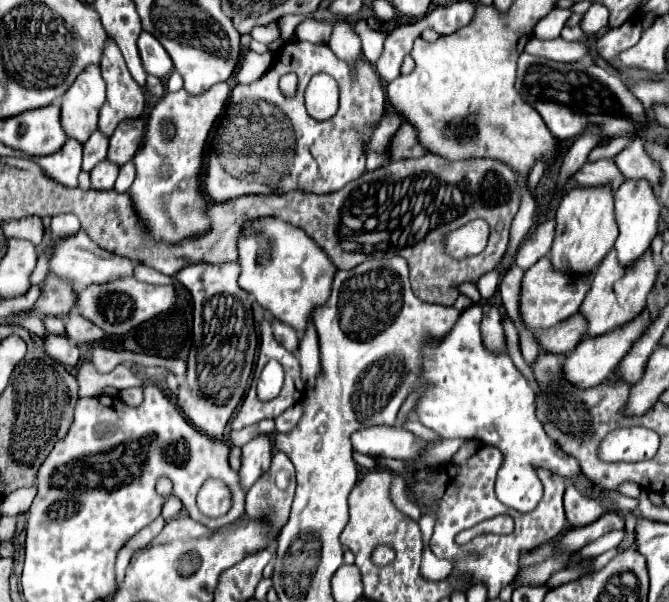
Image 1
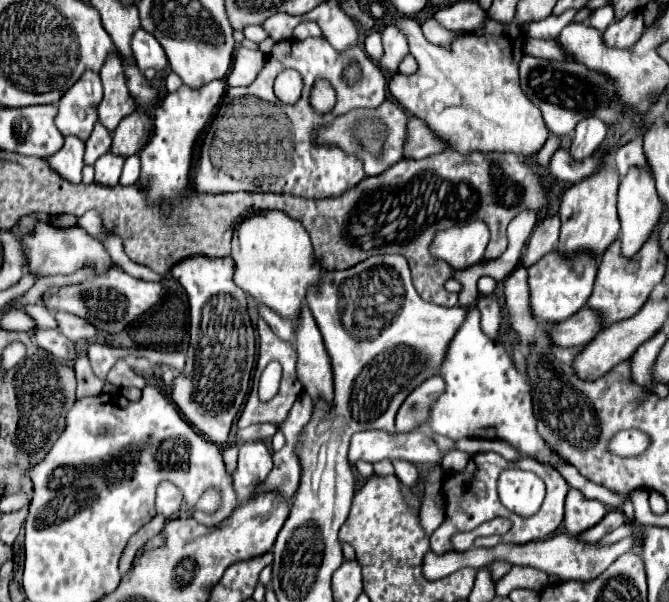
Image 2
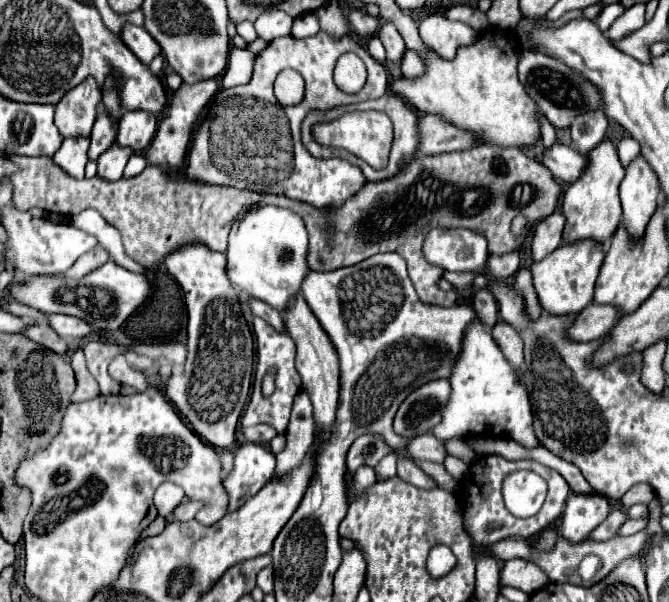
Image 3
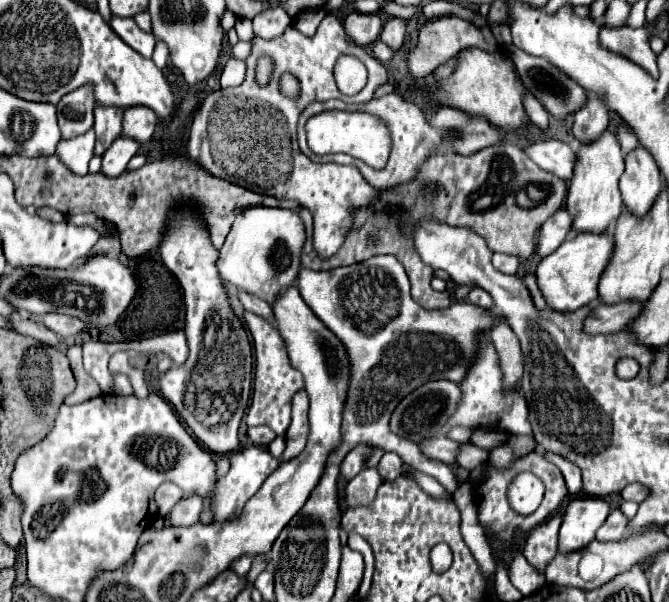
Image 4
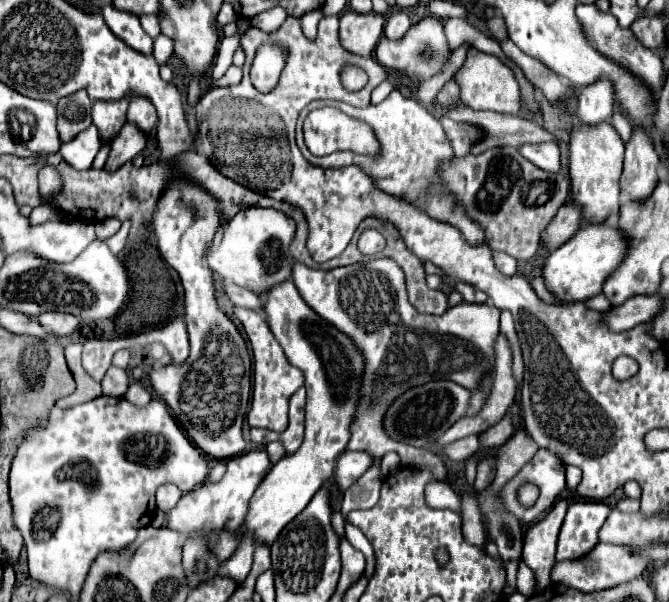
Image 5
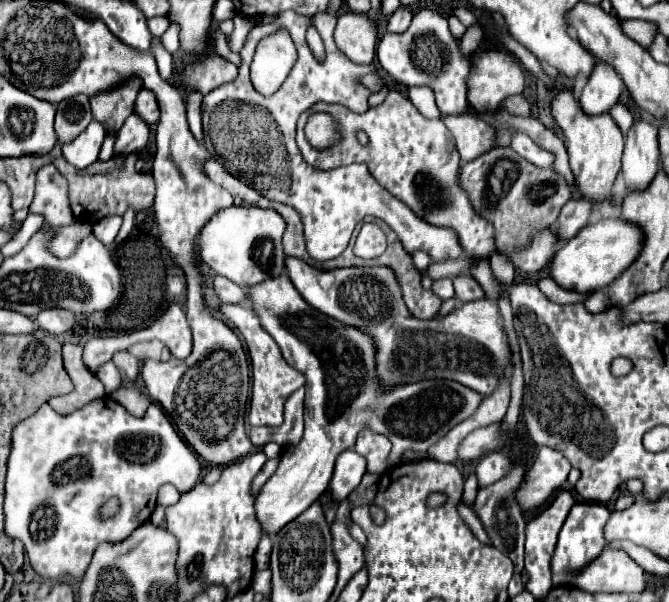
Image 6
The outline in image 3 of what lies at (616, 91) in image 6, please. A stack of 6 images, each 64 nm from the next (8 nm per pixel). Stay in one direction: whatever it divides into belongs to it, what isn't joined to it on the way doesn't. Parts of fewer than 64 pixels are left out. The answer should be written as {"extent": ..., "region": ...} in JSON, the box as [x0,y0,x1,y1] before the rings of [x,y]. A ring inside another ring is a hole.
{"extent":[570,110,608,154],"region":[[[600,110],[578,116],[570,128],[576,150],[580,154],[588,154],[592,148],[596,148],[604,140],[606,128],[608,128],[608,120],[606,120],[604,112],[600,112]]]}

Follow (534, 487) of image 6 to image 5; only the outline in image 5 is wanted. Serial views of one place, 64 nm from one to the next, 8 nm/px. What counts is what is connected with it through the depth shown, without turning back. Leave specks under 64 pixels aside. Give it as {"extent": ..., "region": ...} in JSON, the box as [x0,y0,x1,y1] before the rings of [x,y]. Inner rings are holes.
{"extent":[498,448,566,526],"region":[[[540,448],[540,450],[534,454],[534,458],[532,458],[528,464],[524,464],[524,466],[520,468],[520,472],[518,472],[510,482],[506,482],[506,484],[500,488],[498,496],[500,496],[502,504],[504,504],[504,508],[508,508],[508,512],[512,512],[512,514],[520,520],[520,524],[530,526],[530,524],[538,522],[538,518],[540,518],[542,514],[546,514],[546,512],[554,506],[554,502],[560,498],[560,494],[562,494],[564,490],[566,490],[566,472],[564,472],[564,466],[562,466],[560,458],[554,456],[554,454],[550,454],[550,452],[546,452],[544,448]],[[524,480],[532,480],[532,482],[536,482],[536,484],[540,486],[540,498],[538,498],[538,502],[536,502],[532,508],[528,508],[528,510],[526,510],[524,506],[520,506],[518,500],[516,500],[516,490],[520,488],[520,484],[522,484]]]}

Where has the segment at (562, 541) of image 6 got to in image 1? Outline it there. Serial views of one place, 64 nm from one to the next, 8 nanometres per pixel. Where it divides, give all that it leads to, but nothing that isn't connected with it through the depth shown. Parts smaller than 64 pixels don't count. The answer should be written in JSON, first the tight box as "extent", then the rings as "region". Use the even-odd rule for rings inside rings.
{"extent":[564,486,604,528],"region":[[[568,486],[564,492],[564,508],[566,508],[566,518],[568,518],[570,526],[574,526],[574,528],[592,524],[600,518],[600,514],[604,514],[604,508],[600,506],[600,502],[584,496],[574,486]]]}

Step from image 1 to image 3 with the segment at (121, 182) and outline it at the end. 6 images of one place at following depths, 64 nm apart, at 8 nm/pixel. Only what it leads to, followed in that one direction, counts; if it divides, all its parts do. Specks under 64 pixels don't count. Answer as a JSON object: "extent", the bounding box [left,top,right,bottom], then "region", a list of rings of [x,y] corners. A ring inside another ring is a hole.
{"extent":[124,154,146,178],"region":[[[132,154],[126,168],[124,168],[124,178],[134,178],[146,168],[146,160],[142,154]]]}

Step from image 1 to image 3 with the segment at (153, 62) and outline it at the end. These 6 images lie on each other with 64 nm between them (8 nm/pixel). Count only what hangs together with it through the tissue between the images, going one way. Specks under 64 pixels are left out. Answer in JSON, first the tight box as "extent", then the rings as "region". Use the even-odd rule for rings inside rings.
{"extent":[122,24,162,66],"region":[[[126,24],[122,30],[122,40],[124,44],[136,54],[136,58],[140,62],[144,62],[146,66],[162,52],[160,46],[156,44],[156,40],[144,30],[144,28],[136,28],[132,24]]]}

